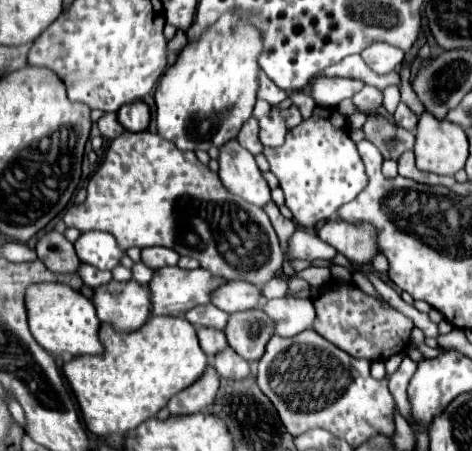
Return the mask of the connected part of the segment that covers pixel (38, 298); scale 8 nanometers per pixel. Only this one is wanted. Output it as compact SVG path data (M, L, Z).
M44 283L30 285L26 291L26 307L28 307L28 325L36 343L42 345L50 355L62 357L64 353L70 357L82 355L102 355L104 347L98 339L100 321L96 317L96 309L90 299L82 293L70 289L62 283Z

